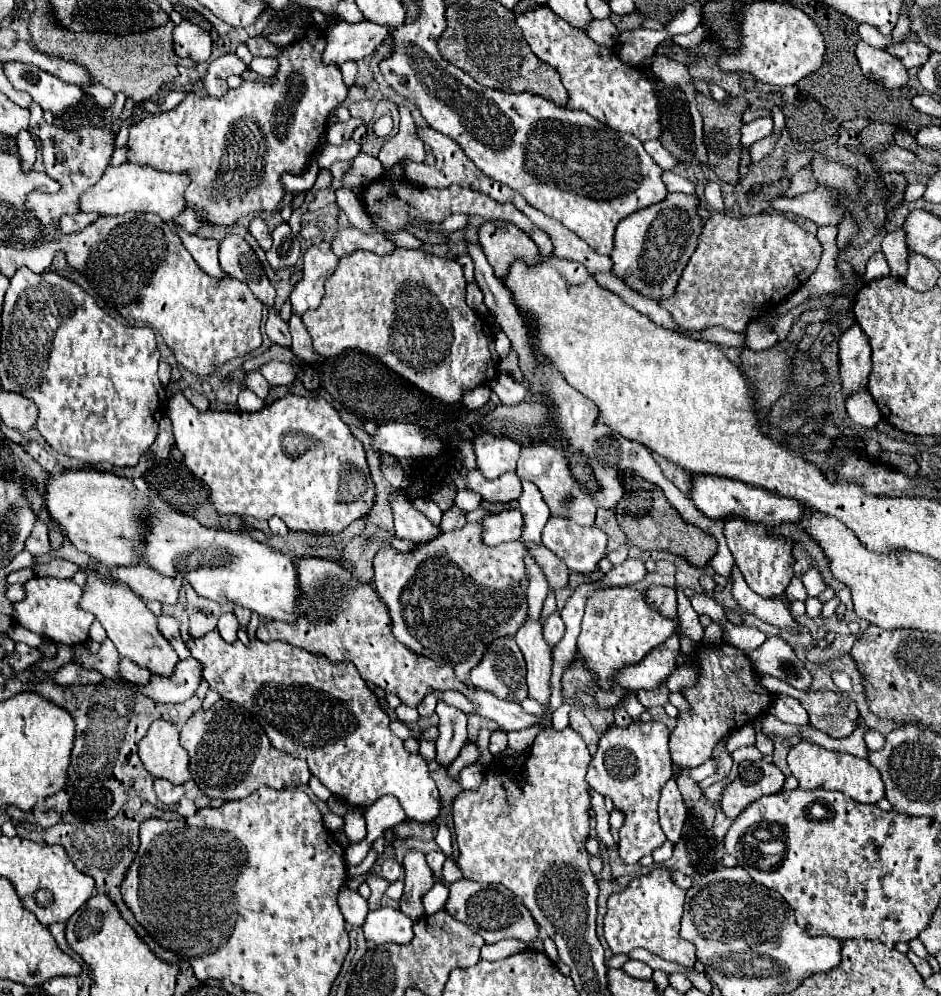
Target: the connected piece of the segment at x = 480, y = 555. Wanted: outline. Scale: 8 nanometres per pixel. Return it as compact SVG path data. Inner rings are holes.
M467 522L463 528L443 532L435 536L435 540L421 544L415 552L399 552L395 548L381 548L373 558L375 568L375 586L381 600L389 608L389 616L393 620L393 634L411 652L431 658L437 664L449 664L455 670L455 678L469 686L469 672L479 664L487 646L499 638L513 638L517 630L529 620L527 606L527 564L525 556L531 556L535 564L543 570L549 590L557 592L567 588L569 570L563 568L563 562L537 542L515 540L509 544L487 546L481 538L481 524Z

